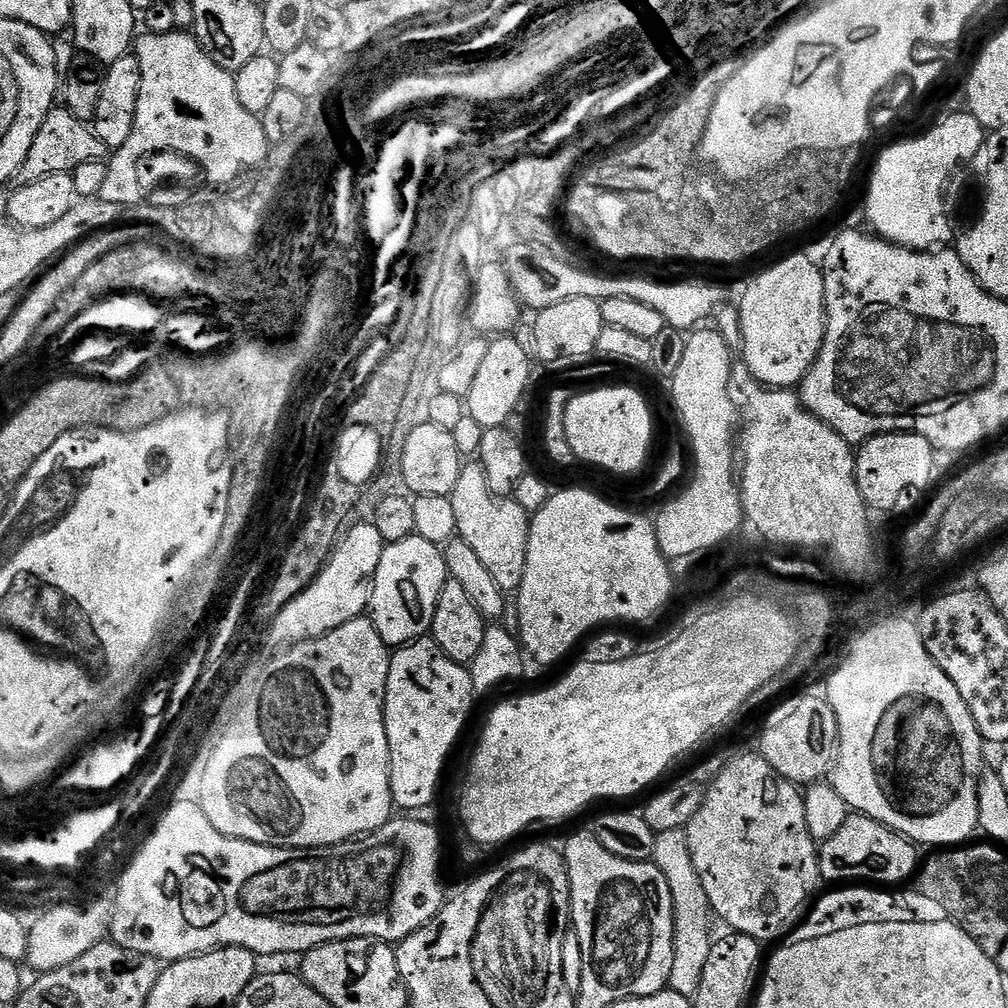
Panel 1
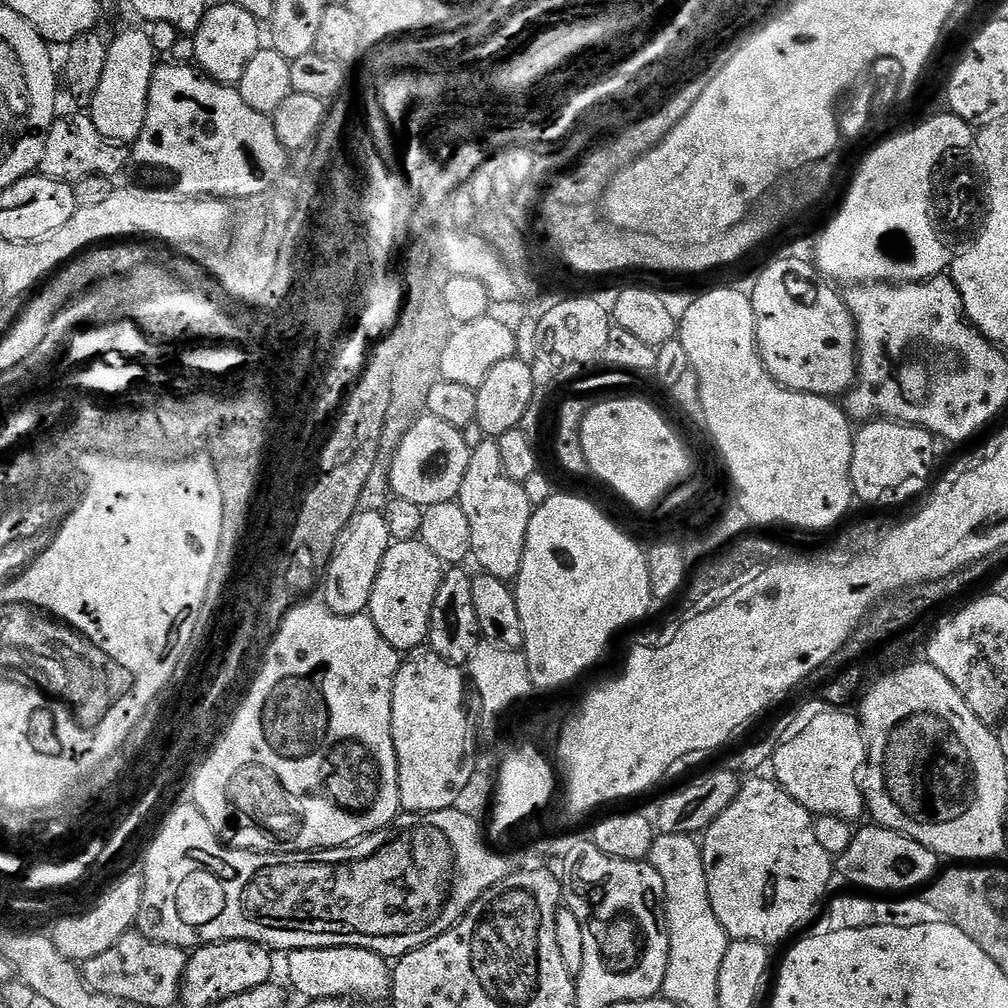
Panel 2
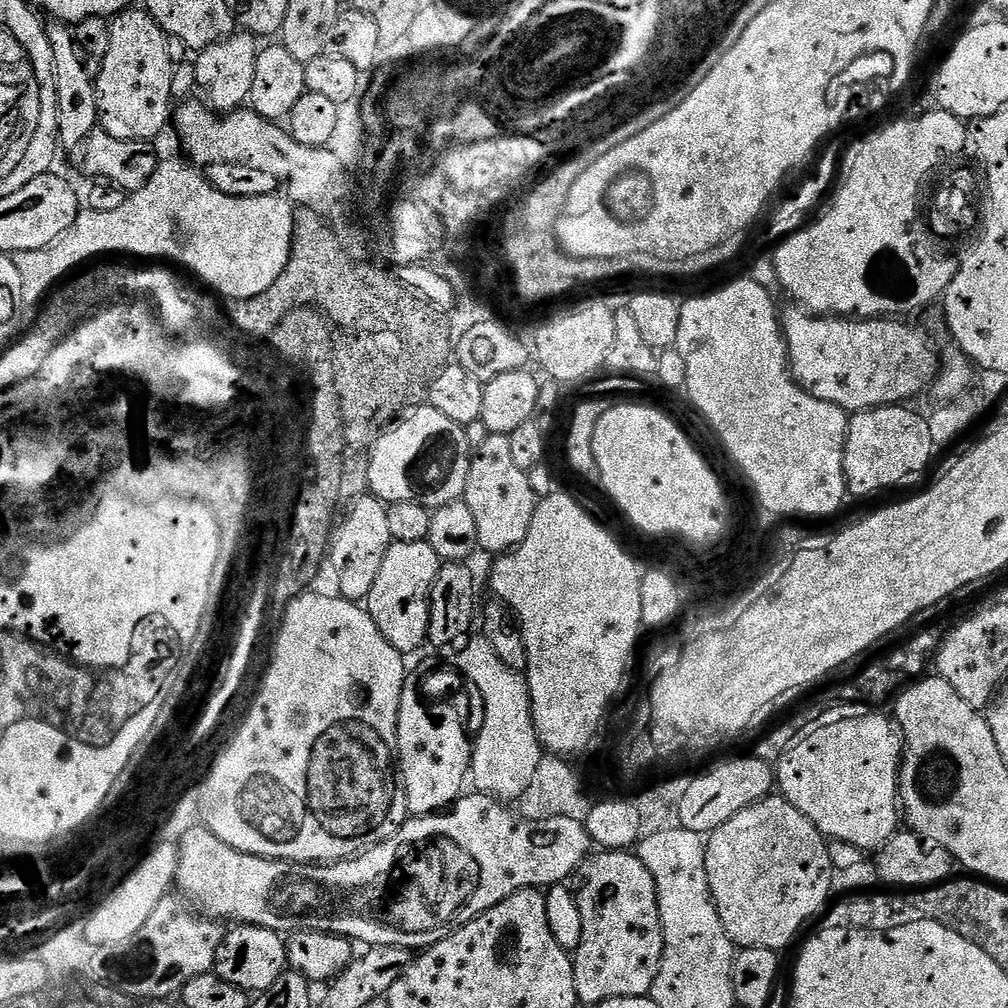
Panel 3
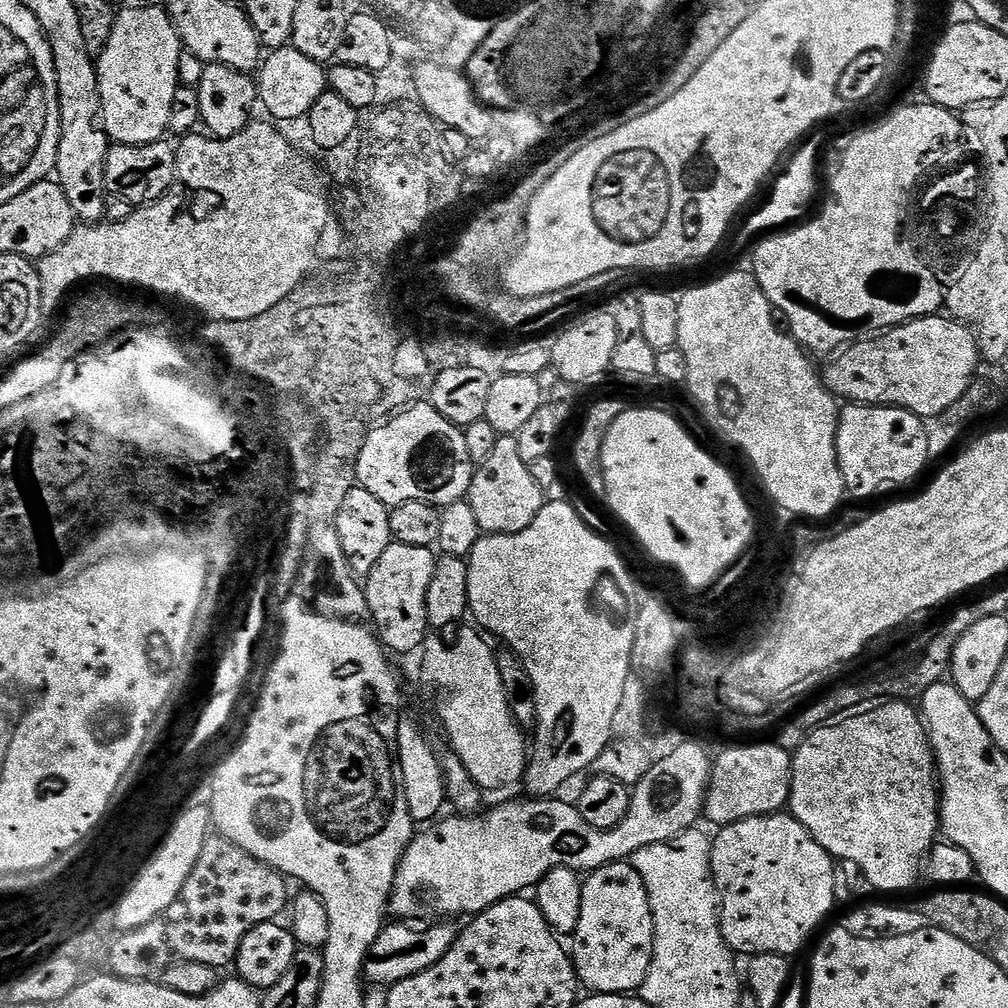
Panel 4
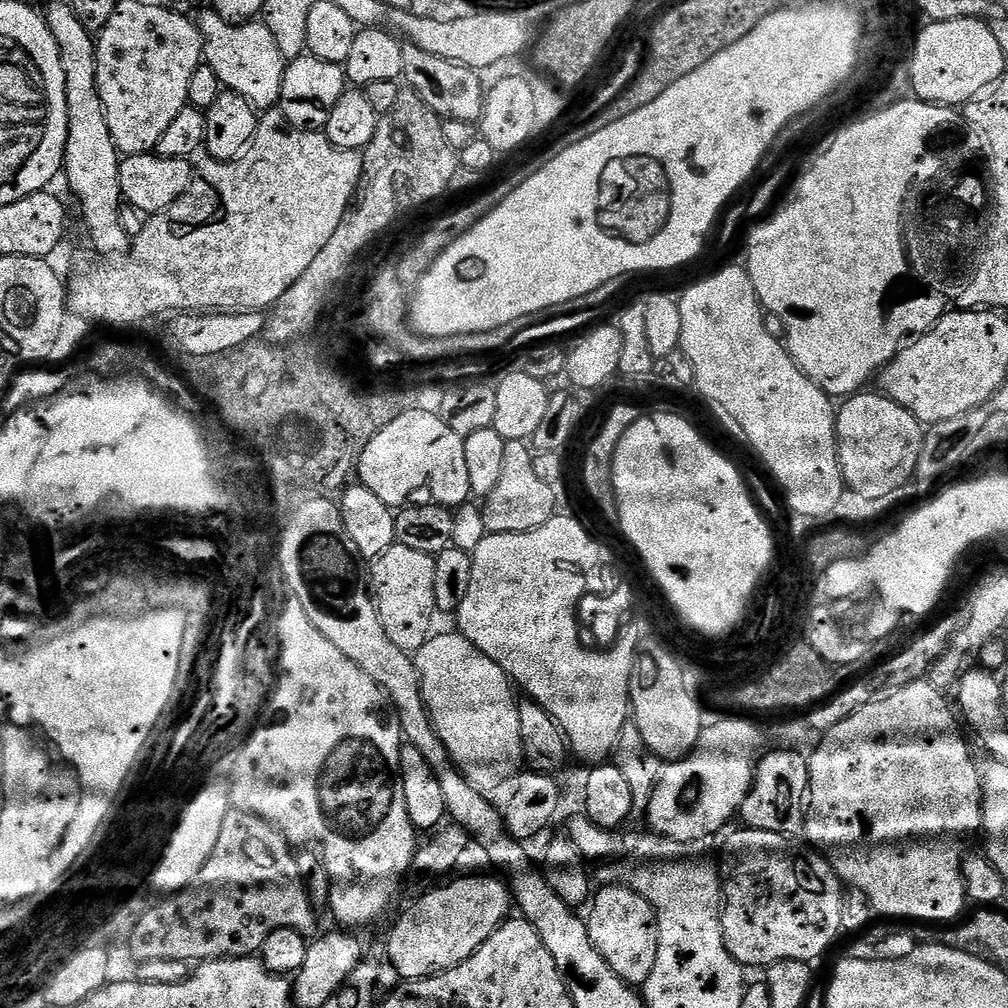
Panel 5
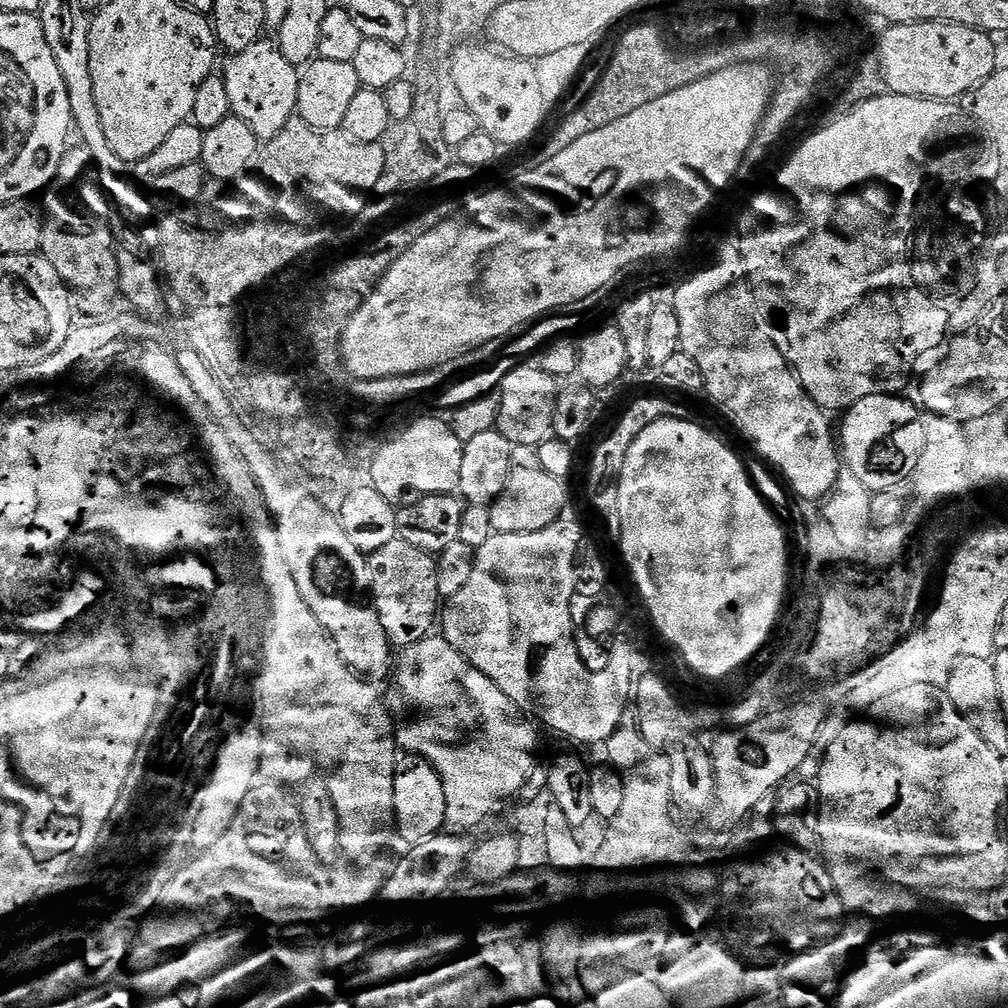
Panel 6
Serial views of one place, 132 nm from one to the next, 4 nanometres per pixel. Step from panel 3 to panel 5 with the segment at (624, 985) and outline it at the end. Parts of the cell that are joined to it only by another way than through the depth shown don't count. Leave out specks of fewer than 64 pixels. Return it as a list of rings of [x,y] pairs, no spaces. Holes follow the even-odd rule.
[[[615,883],[591,897],[592,909],[586,912],[590,942],[598,946],[602,958],[610,962],[610,968],[629,986],[643,986],[650,970],[654,970],[654,958],[658,958],[660,935],[656,911],[642,894],[623,883]]]

